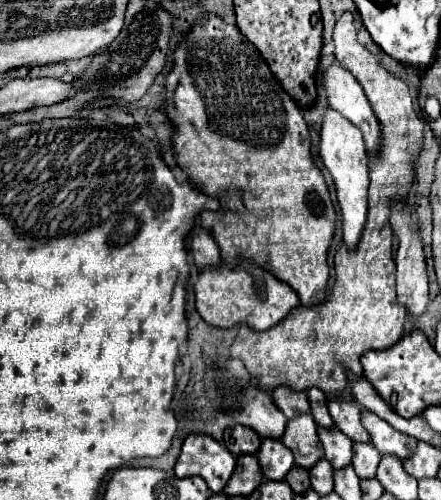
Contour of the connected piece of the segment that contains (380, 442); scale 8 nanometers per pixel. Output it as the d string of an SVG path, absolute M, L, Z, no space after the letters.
M365 409L361 413L361 423L369 431L371 443L381 455L395 455L401 461L413 455L413 449L417 447L417 439L393 429L387 421L377 417L375 413Z

